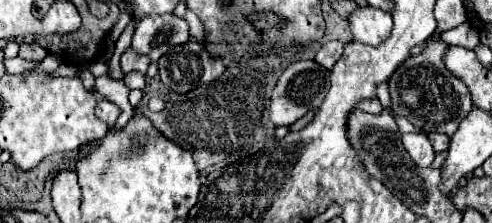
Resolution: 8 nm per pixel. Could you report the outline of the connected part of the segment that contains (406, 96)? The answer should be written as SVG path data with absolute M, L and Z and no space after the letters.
M432 41L430 47L424 49L424 53L408 59L408 63L404 63L404 67L400 67L396 75L392 75L388 87L394 111L398 115L404 115L414 127L422 131L438 131L452 135L458 129L460 121L472 111L472 99L468 87L464 87L464 83L452 77L452 73L444 67L444 49L448 49L448 45Z

